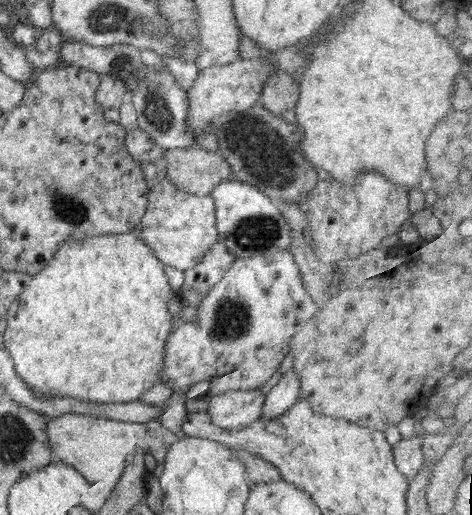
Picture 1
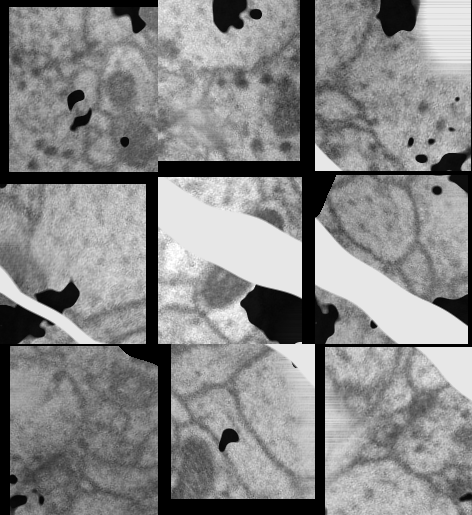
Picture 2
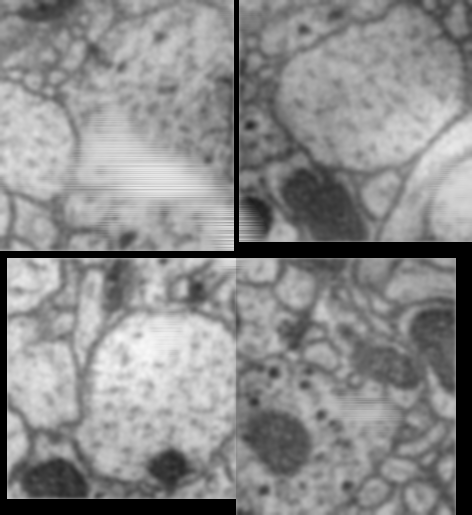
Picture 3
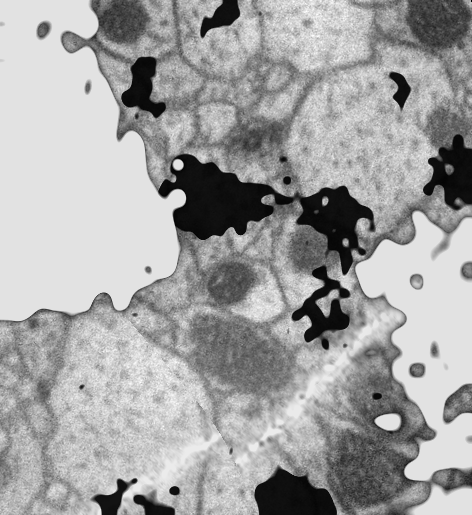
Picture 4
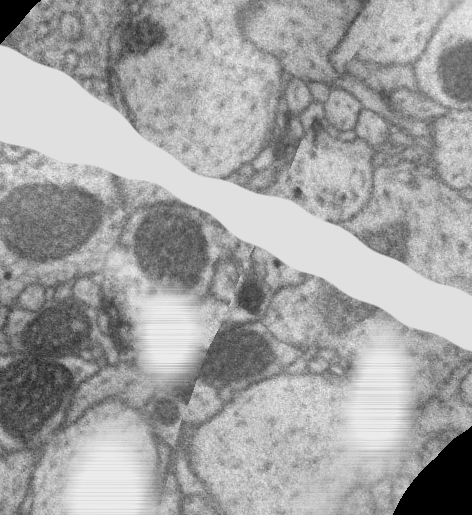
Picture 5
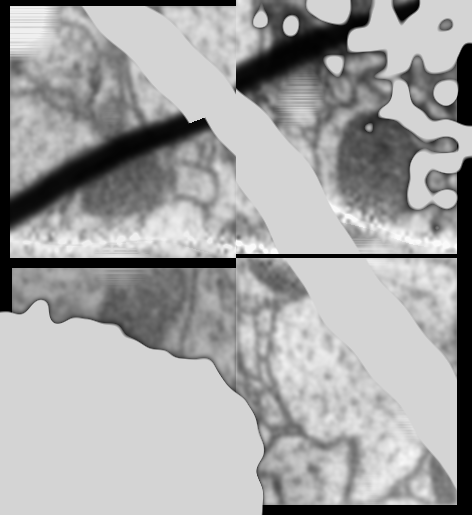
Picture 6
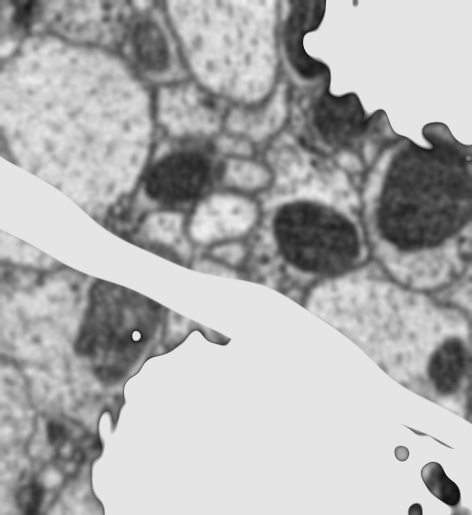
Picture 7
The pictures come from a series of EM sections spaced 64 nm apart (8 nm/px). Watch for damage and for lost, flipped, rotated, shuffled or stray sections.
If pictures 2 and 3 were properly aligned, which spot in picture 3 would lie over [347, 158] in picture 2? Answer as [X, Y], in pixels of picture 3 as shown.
[139, 229]

